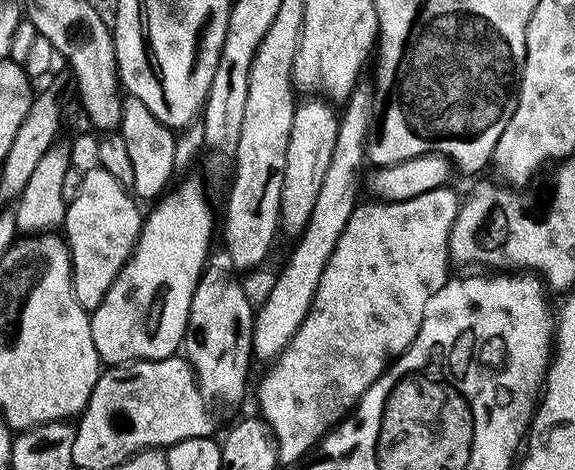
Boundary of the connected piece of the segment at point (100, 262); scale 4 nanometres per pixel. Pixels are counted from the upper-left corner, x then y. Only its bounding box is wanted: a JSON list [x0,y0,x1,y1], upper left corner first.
[61,168,145,310]

